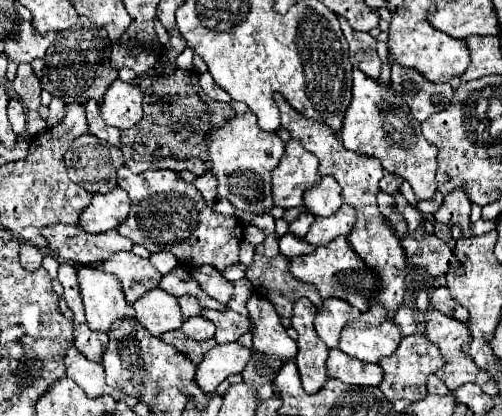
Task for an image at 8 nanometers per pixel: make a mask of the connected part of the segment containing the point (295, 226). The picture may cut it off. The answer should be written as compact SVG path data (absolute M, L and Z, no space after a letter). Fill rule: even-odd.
M301 212L301 214L299 214L299 218L297 218L295 222L291 222L291 224L289 224L289 232L291 232L291 234L295 234L295 236L299 236L299 238L303 238L303 236L309 232L309 228L311 228L313 220L315 220L315 216L313 216L313 214L309 214L309 212Z

